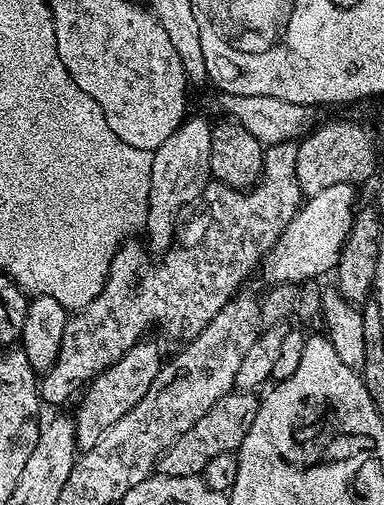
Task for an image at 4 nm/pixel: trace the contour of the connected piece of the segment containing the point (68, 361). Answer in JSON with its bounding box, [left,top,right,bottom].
[38,143,304,405]

